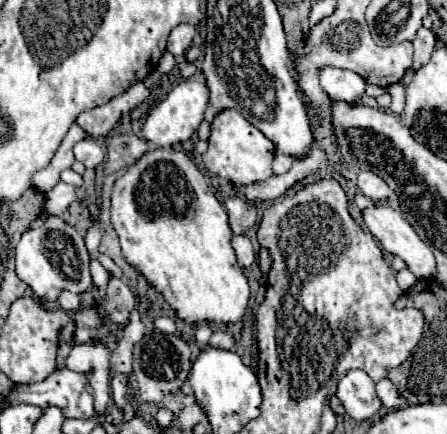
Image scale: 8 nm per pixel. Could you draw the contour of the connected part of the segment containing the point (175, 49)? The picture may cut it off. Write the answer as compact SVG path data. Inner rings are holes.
M181 23L181 25L177 25L177 27L171 31L171 35L169 35L167 51L173 53L175 57L185 55L185 51L189 49L193 37L195 37L195 27L193 27L193 25L189 25L189 23Z

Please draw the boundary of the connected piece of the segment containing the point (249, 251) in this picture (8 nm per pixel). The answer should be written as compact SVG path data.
M233 235L231 243L233 243L233 249L237 253L237 261L241 263L241 267L249 267L255 261L255 251L253 251L249 237L247 235Z

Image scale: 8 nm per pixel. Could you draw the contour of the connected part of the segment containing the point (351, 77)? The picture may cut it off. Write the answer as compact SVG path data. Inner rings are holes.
M323 67L319 81L329 99L345 99L349 103L357 103L365 93L365 79L355 71Z

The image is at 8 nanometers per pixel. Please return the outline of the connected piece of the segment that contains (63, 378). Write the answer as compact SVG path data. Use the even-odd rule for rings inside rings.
M67 367L57 369L45 381L33 385L17 385L13 403L31 403L41 409L59 407L65 417L91 417L93 389L89 387L91 373L77 373Z

